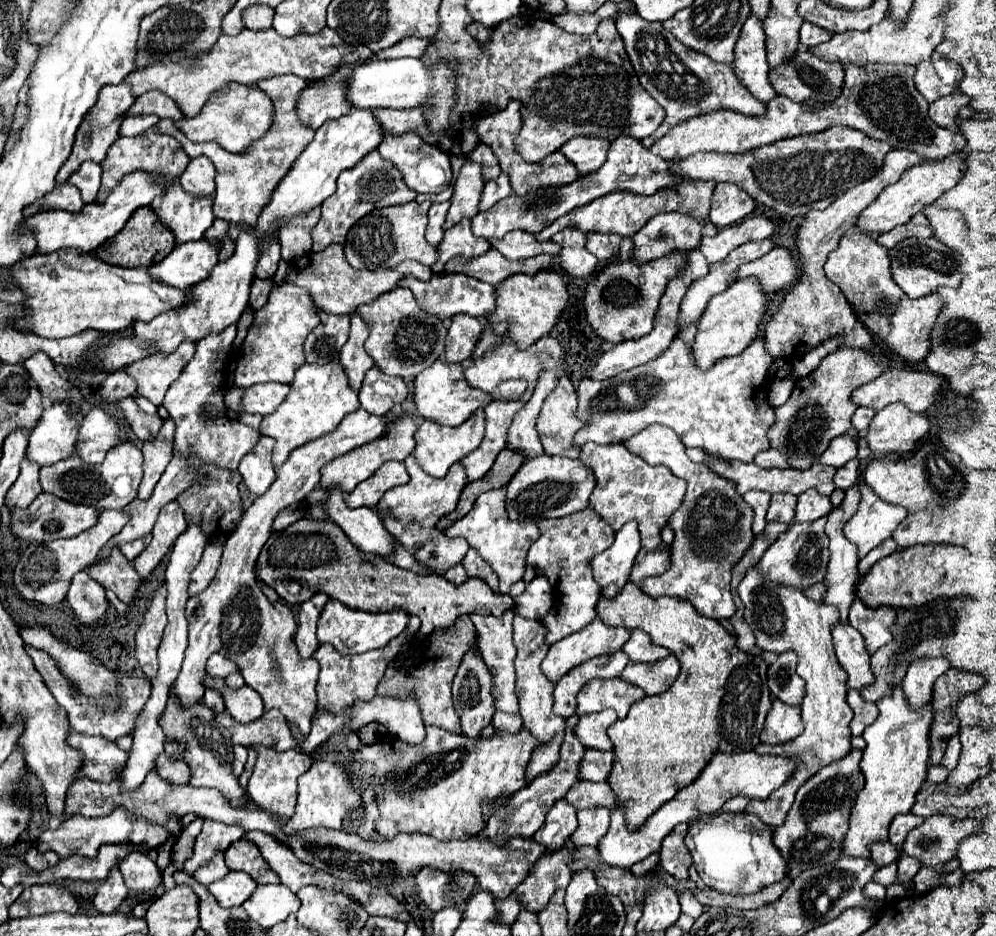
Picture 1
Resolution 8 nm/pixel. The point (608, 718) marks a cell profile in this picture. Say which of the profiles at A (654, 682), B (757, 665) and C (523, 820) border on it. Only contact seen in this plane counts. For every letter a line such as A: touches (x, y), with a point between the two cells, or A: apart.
A: apart
B: touches (609, 736)
C: touches (577, 736)

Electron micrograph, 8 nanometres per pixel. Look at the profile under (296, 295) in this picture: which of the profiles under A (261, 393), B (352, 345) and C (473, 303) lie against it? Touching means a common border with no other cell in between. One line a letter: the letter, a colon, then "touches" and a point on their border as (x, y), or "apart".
A: touches (267, 382)
B: apart
C: apart

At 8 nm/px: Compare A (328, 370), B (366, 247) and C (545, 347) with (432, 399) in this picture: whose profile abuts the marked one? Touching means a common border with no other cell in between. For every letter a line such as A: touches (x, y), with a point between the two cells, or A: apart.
A: apart
B: apart
C: touches (474, 386)

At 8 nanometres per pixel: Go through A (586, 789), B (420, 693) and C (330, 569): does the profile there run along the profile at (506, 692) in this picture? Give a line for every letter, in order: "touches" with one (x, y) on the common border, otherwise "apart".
A: apart
B: touches (475, 628)
C: touches (491, 614)

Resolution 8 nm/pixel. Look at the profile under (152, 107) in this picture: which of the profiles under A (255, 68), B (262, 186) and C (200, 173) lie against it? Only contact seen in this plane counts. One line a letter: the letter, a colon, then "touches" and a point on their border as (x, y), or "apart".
A: touches (165, 96)
B: touches (168, 118)
C: apart

